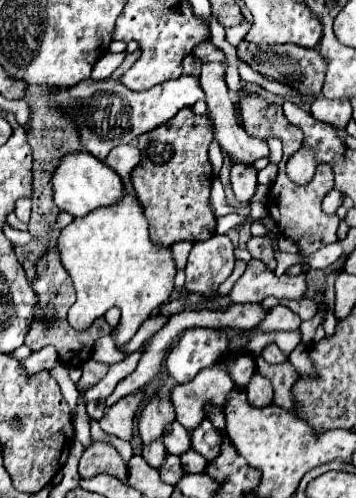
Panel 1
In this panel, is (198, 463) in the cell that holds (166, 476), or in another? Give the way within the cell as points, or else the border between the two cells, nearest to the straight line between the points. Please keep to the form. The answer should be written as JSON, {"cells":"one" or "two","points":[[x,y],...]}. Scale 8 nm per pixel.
{"cells":"two","points":[[180,457],[183,470],[186,473]]}

